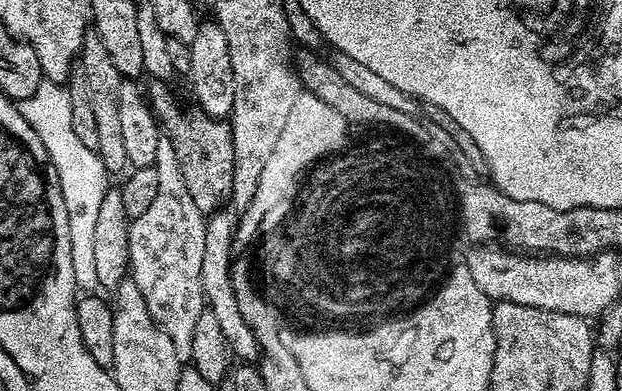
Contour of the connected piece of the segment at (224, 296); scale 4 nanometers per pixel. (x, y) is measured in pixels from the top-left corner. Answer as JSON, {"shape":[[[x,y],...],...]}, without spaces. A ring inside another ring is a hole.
{"shape":[[[221,207],[207,218],[206,248],[202,254],[202,287],[207,308],[218,319],[222,332],[226,335],[228,346],[233,354],[240,356],[244,363],[252,363],[260,356],[260,348],[254,339],[254,331],[246,319],[242,319],[242,311],[238,311],[238,299],[234,297],[232,286],[232,263],[234,252],[232,250],[232,237],[235,235],[238,217],[231,208]]]}

